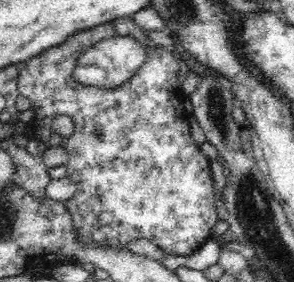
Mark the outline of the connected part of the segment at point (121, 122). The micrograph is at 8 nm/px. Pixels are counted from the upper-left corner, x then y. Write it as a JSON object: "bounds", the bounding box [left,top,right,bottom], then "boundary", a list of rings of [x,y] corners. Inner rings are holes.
{"bounds":[18,16,220,255],"boundary":[[[133,16],[125,17],[123,19],[113,20],[110,23],[103,23],[93,28],[83,29],[81,32],[68,36],[67,40],[64,40],[61,44],[47,48],[47,50],[40,52],[37,56],[32,56],[29,60],[26,60],[25,68],[22,68],[19,72],[18,78],[18,90],[21,92],[21,97],[29,98],[31,104],[33,104],[33,110],[37,114],[37,120],[33,122],[32,134],[36,139],[37,148],[62,146],[68,150],[68,161],[66,164],[66,177],[71,179],[75,183],[75,196],[71,196],[71,200],[65,202],[66,207],[69,209],[75,227],[77,227],[79,235],[82,236],[82,240],[86,243],[94,243],[95,245],[102,245],[114,248],[127,248],[129,249],[129,243],[133,240],[147,239],[151,243],[158,246],[165,254],[168,255],[187,255],[193,254],[197,248],[201,248],[207,240],[214,238],[211,233],[215,224],[220,220],[217,216],[217,204],[215,204],[215,182],[213,181],[213,174],[211,173],[211,161],[207,159],[207,156],[203,154],[199,145],[197,145],[191,137],[191,128],[189,127],[189,118],[192,113],[185,109],[183,100],[185,95],[181,92],[181,82],[179,82],[179,62],[173,56],[171,51],[162,49],[152,39],[148,37],[148,31],[143,28],[137,28],[133,22]],[[129,36],[138,40],[146,48],[146,60],[140,65],[139,70],[133,73],[128,80],[125,80],[123,84],[111,88],[103,89],[98,86],[82,84],[81,81],[77,81],[73,77],[74,68],[77,66],[78,58],[91,47],[95,46],[100,40],[108,39],[111,37]],[[65,114],[71,117],[74,124],[73,132],[69,138],[61,138],[59,135],[53,134],[53,118],[55,116],[61,116]]]}

